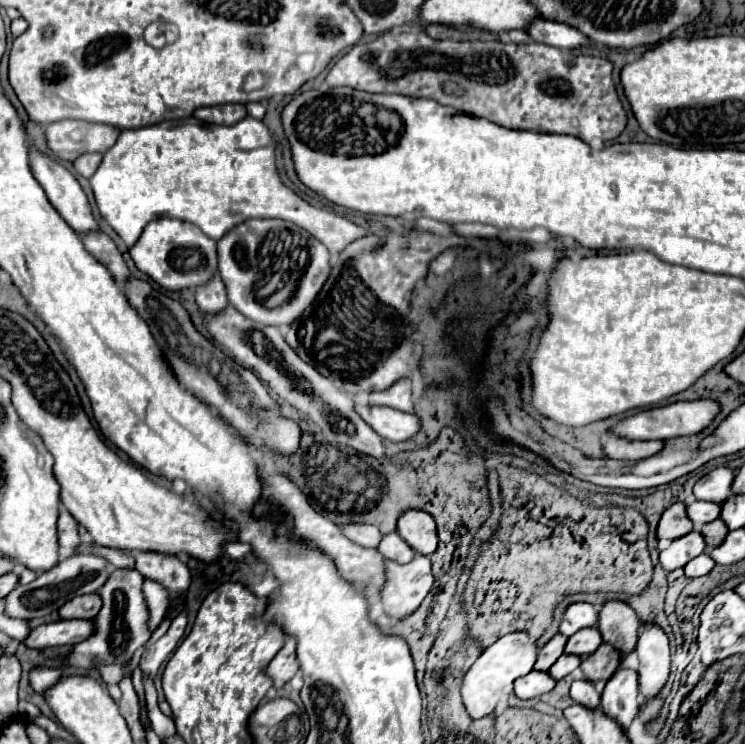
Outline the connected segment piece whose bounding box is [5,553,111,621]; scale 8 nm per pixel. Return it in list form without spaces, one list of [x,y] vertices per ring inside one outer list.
[[[75,553],[75,555],[67,557],[67,559],[63,559],[57,567],[53,567],[53,569],[45,571],[43,575],[39,575],[33,583],[29,583],[29,585],[17,585],[5,597],[5,601],[7,601],[5,611],[7,611],[9,617],[39,621],[39,619],[51,615],[53,611],[57,611],[69,599],[99,591],[99,587],[103,587],[103,581],[109,579],[109,575],[111,575],[111,571],[107,569],[107,565],[109,565],[107,559],[97,557],[93,553]]]

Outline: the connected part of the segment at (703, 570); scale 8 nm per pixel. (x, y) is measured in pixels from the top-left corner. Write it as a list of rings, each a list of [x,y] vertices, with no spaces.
[[[701,553],[701,555],[697,555],[695,559],[691,559],[691,561],[685,565],[685,575],[687,575],[689,579],[703,577],[703,575],[707,575],[713,567],[715,567],[715,561],[713,561],[707,553]]]

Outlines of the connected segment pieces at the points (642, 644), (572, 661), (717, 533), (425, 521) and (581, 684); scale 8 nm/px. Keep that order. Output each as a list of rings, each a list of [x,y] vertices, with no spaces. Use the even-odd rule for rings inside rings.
[[[643,623],[635,651],[639,655],[639,693],[649,699],[661,691],[669,675],[669,637],[657,623]]]
[[[561,655],[561,659],[557,659],[557,661],[553,663],[553,667],[549,669],[549,675],[559,681],[559,679],[563,679],[565,675],[573,673],[573,671],[579,667],[579,663],[581,663],[581,657],[579,657],[579,655]]]
[[[715,519],[715,521],[705,523],[705,525],[701,527],[701,535],[703,535],[707,547],[719,545],[719,543],[727,537],[727,533],[729,533],[729,529],[727,529],[727,525],[725,525],[721,519]]]
[[[407,509],[399,515],[397,533],[419,553],[429,555],[437,549],[437,527],[431,515],[417,509]]]
[[[575,679],[571,685],[571,699],[575,703],[581,703],[585,707],[597,707],[599,705],[599,693],[595,689],[595,685],[589,679]]]

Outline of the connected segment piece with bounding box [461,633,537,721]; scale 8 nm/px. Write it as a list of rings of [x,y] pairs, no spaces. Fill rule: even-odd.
[[[509,633],[499,641],[495,641],[491,647],[487,647],[473,663],[473,667],[467,671],[461,685],[461,699],[469,717],[477,721],[493,715],[499,699],[513,693],[515,679],[527,675],[533,669],[535,659],[537,659],[537,647],[525,633]]]

